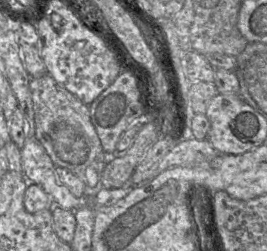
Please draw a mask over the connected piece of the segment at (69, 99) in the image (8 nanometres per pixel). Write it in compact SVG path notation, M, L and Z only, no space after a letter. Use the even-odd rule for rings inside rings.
M48 74L31 77L29 88L34 109L35 138L56 167L70 170L85 183L84 196L93 199L103 189L101 174L106 166L106 152L91 122L89 105L84 104Z

